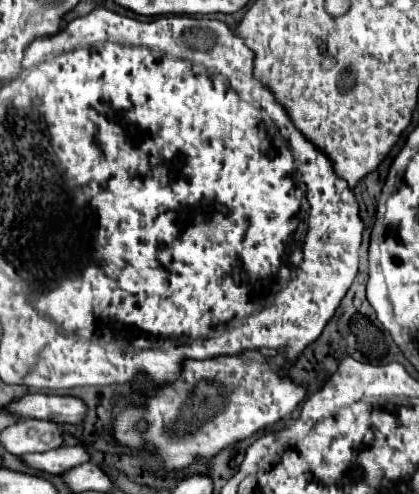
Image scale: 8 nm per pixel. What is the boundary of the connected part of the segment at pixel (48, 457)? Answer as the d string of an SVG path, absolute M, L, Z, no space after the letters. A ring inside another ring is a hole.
M61 446L61 448L47 450L47 452L35 452L35 454L21 456L21 460L33 470L47 472L47 474L61 474L65 468L73 468L75 464L87 462L89 454L81 446L73 446L73 448Z

